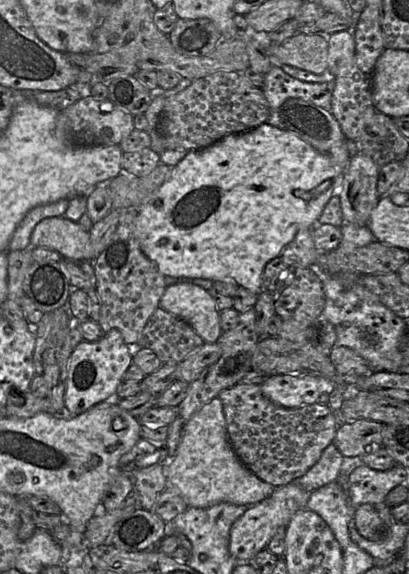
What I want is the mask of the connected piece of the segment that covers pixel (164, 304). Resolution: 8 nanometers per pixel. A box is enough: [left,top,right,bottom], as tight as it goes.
[160,283,223,343]

